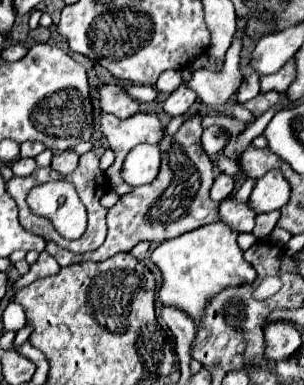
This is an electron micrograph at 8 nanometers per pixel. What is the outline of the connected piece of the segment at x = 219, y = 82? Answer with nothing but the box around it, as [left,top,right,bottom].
[188,37,242,109]

